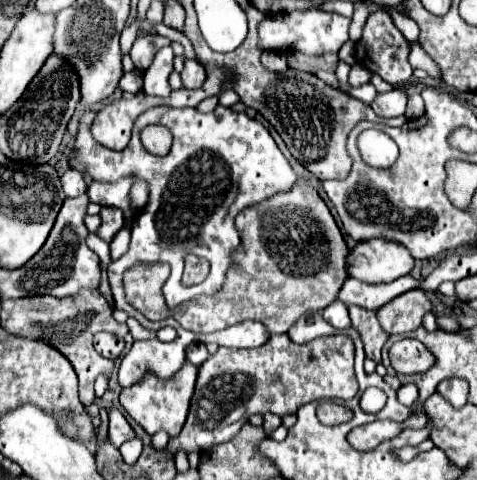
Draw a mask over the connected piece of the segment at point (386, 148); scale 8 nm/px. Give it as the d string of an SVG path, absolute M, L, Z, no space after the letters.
M365 129L357 139L357 147L363 161L367 161L369 167L377 169L389 169L399 155L397 145L391 141L391 137L377 129Z

